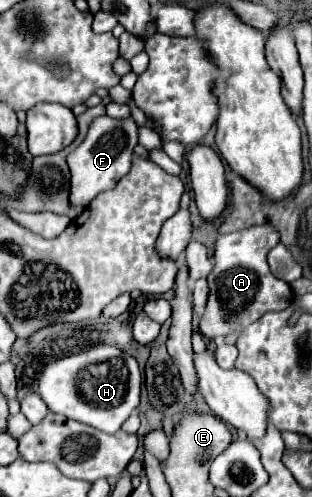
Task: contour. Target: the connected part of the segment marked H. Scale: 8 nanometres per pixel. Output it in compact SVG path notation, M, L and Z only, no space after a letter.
M94 346L82 354L60 358L40 372L40 396L48 410L116 434L140 404L142 374L138 362L114 346Z

